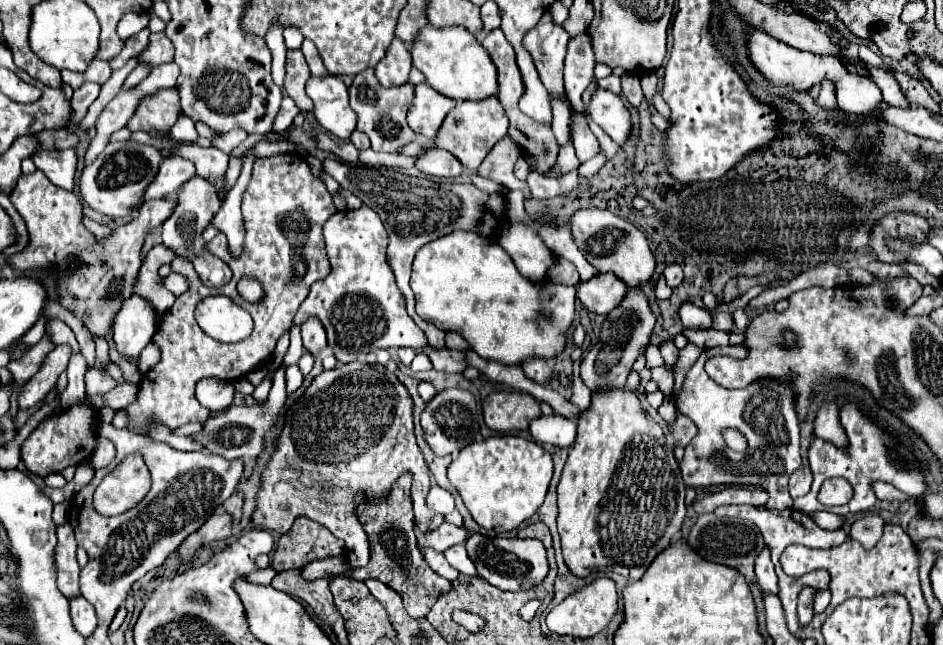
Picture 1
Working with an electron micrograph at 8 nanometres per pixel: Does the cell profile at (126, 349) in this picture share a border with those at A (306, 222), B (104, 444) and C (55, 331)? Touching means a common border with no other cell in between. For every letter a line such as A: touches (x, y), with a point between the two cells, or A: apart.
A: touches (155, 333)
B: apart
C: apart

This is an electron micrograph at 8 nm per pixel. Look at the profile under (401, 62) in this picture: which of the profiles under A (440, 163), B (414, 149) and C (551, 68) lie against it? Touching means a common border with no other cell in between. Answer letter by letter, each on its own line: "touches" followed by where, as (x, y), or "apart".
A: apart
B: apart
C: apart

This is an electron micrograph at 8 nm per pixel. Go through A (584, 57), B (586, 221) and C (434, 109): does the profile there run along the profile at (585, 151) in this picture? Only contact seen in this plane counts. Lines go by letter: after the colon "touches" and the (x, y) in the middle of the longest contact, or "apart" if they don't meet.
A: touches (576, 109)
B: apart
C: apart

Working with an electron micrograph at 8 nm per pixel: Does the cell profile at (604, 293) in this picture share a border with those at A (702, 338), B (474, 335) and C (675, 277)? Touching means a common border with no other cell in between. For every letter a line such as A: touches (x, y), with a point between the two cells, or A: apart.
A: apart
B: touches (576, 293)
C: apart

